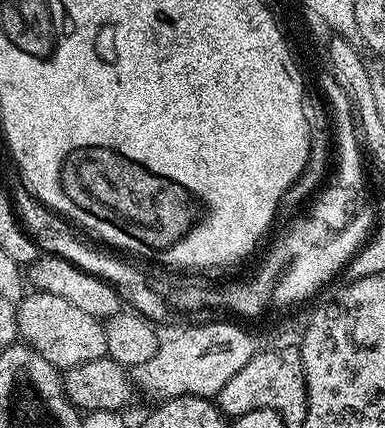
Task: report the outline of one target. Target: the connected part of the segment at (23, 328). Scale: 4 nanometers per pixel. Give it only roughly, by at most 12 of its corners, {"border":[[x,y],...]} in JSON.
{"border":[[25,293],[16,328],[61,372],[108,353],[104,322]]}

